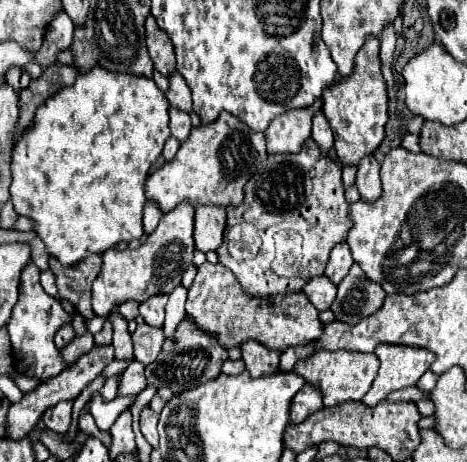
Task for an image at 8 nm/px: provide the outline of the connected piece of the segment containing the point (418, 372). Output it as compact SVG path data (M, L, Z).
M378 345L374 353L380 359L380 369L372 389L362 399L368 407L386 399L390 391L416 385L436 359L428 349L412 349L404 345Z

